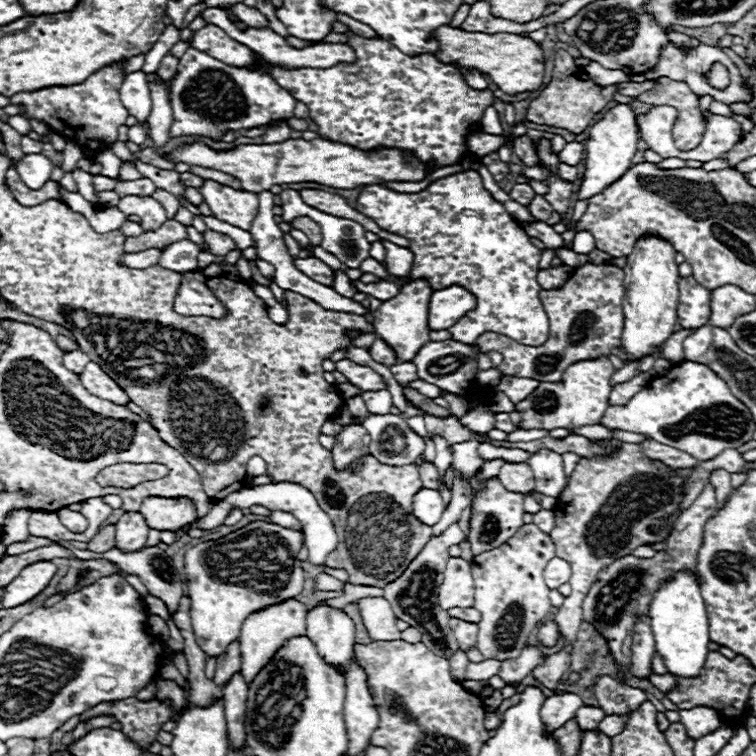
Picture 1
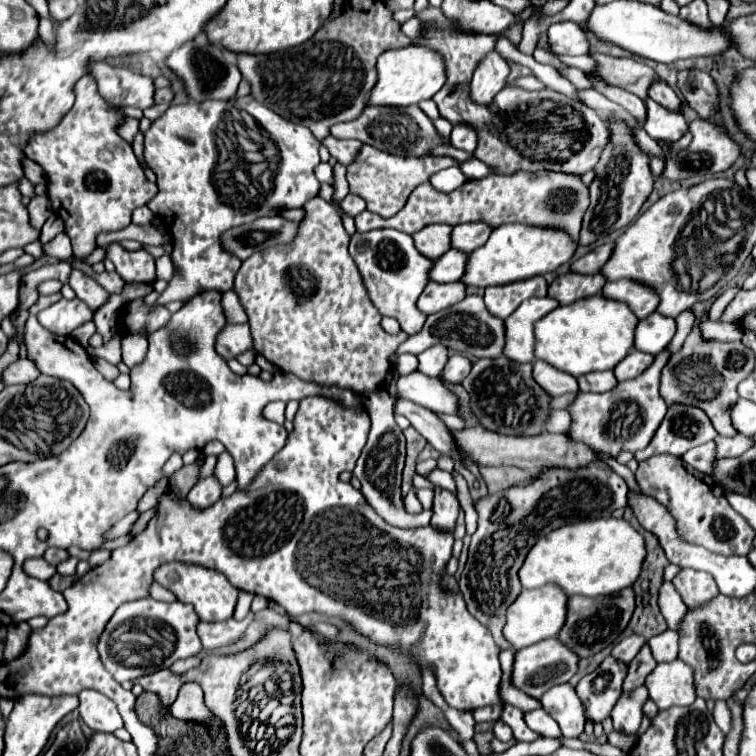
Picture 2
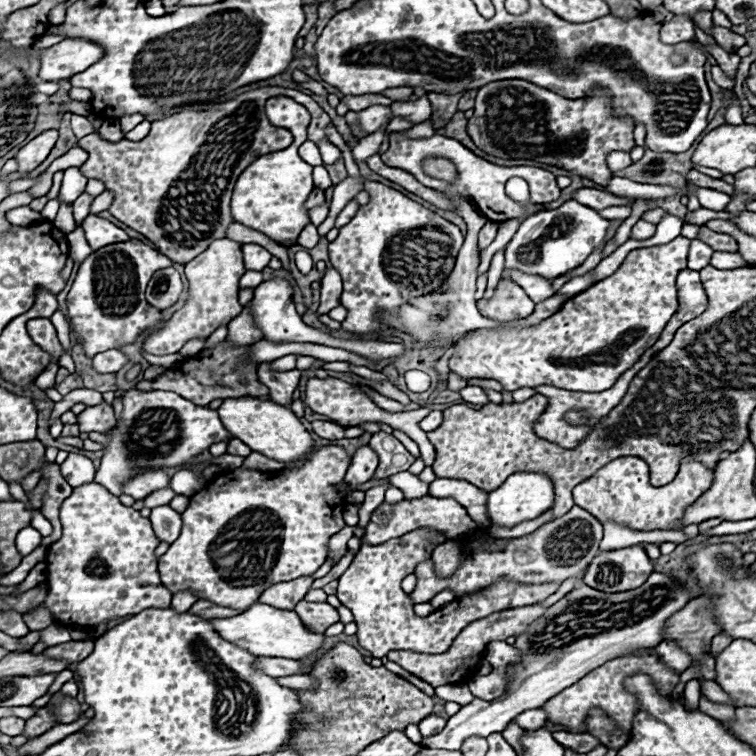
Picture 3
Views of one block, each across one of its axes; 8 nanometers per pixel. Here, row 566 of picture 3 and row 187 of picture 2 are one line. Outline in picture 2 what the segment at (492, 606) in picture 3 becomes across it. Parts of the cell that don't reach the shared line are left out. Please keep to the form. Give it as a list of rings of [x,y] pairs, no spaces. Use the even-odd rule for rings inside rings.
[[[364,144],[358,150],[358,156],[352,160],[352,164],[346,166],[346,180],[350,184],[350,194],[358,194],[360,198],[364,198],[366,210],[370,210],[370,212],[374,212],[374,214],[378,214],[382,218],[390,218],[406,204],[412,188],[416,188],[422,182],[428,182],[428,178],[434,172],[438,172],[442,168],[458,166],[459,164],[460,162],[452,160],[452,158],[436,158],[436,156],[434,158],[432,156],[400,158],[400,156],[380,152],[378,148]],[[378,172],[384,172],[384,174],[378,174]]]

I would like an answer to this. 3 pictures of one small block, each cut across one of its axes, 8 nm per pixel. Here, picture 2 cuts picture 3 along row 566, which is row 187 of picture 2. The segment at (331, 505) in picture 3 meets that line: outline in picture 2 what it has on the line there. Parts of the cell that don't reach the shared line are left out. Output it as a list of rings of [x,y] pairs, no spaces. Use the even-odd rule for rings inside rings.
[[[254,96],[234,100],[204,100],[170,106],[144,132],[144,158],[156,174],[158,194],[146,204],[168,228],[172,236],[172,258],[178,266],[172,282],[156,300],[156,306],[172,300],[186,300],[204,290],[226,292],[234,286],[234,276],[240,260],[220,246],[220,234],[232,226],[254,222],[262,216],[276,216],[280,208],[302,208],[302,204],[318,196],[320,182],[314,176],[314,166],[320,164],[320,142],[298,122],[286,120],[266,108]]]

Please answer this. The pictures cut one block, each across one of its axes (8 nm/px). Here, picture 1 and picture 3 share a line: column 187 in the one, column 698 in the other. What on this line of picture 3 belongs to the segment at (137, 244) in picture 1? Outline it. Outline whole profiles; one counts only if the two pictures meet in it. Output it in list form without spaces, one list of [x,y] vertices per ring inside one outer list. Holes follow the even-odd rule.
[[[700,226],[698,238],[704,240],[706,244],[710,244],[710,246],[712,246],[714,250],[718,250],[718,252],[736,252],[736,242],[734,242],[732,236],[712,232],[712,230],[708,230],[706,226]]]

